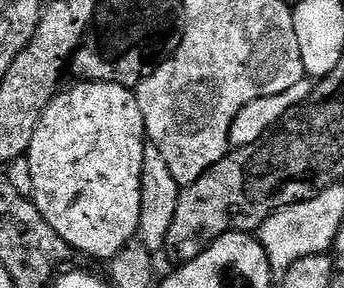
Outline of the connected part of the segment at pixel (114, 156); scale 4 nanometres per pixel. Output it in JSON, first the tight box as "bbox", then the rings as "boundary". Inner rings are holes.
{"bbox":[25,82,145,262],"boundary":[[[79,82],[52,100],[41,114],[33,142],[25,157],[31,175],[30,195],[37,210],[57,230],[76,253],[84,252],[95,260],[110,262],[120,250],[136,239],[141,218],[143,194],[143,150],[145,129],[139,97],[121,84]]]}

